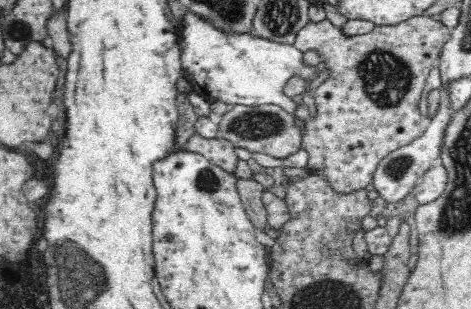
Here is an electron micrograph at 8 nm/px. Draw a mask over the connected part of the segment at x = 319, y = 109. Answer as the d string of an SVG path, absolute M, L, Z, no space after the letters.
M414 16L402 23L376 26L376 29L362 35L348 36L334 26L327 18L309 21L296 33L293 44L300 51L311 49L320 52L329 77L314 90L316 115L303 123L301 147L309 155L307 169L311 173L328 176L334 190L350 193L370 185L374 181L378 165L404 145L414 141L423 131L426 123L420 114L420 101L426 87L426 79L434 67L438 67L440 53L452 29L432 16Z

